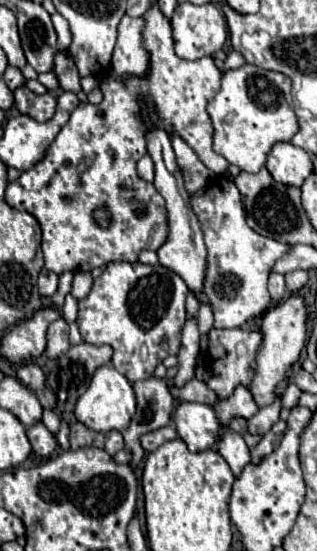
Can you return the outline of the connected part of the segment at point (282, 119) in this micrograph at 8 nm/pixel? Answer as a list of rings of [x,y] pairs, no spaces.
[[[256,65],[222,71],[222,87],[208,103],[208,115],[214,125],[214,151],[248,173],[258,173],[266,163],[272,145],[278,141],[290,141],[298,131],[292,109],[290,79]]]

